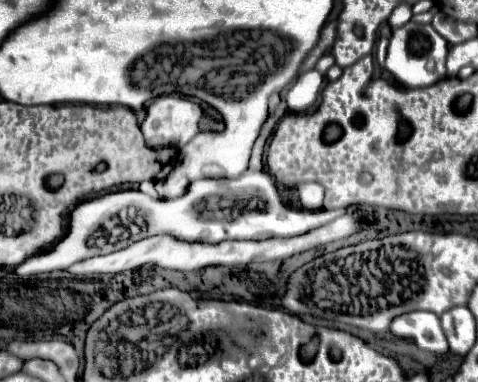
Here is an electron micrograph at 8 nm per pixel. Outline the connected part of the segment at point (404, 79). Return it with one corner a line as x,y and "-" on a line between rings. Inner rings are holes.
410,20
406,22
406,26
392,30
384,68
396,78
398,84
406,88
422,88
446,76
446,66
444,66
446,54
448,54
448,42
430,24
418,24

